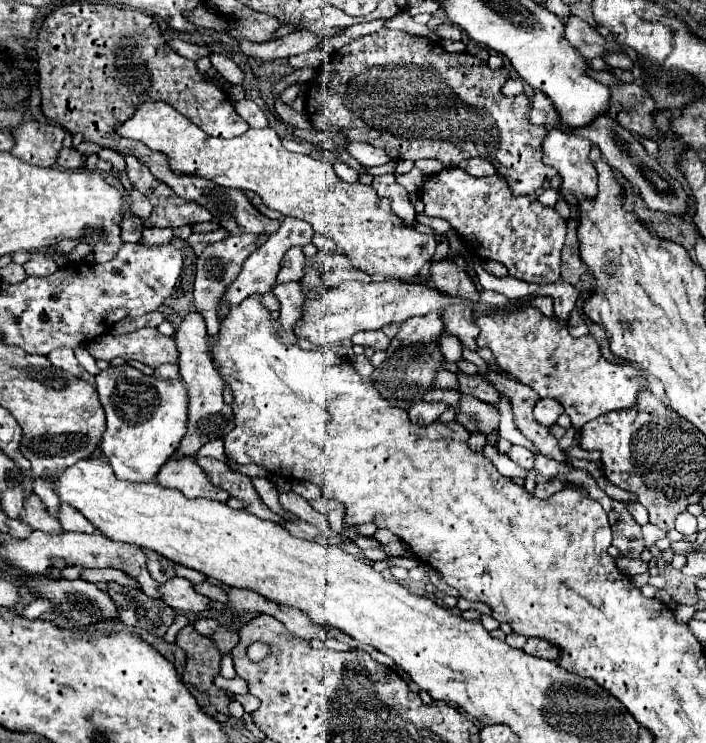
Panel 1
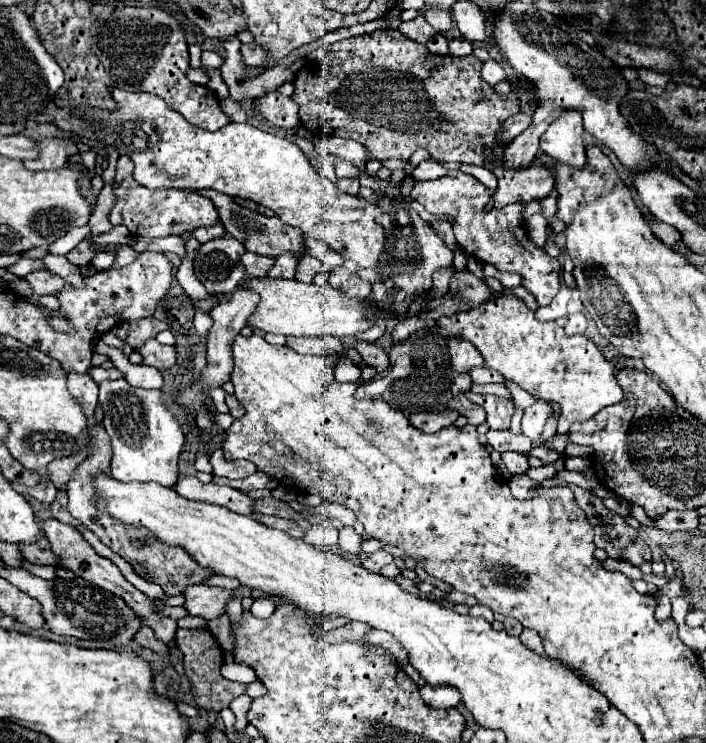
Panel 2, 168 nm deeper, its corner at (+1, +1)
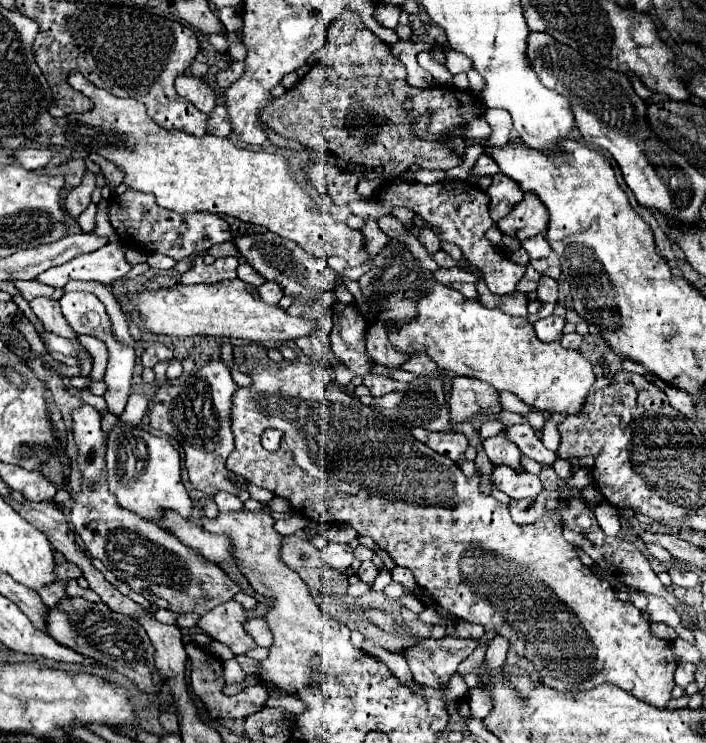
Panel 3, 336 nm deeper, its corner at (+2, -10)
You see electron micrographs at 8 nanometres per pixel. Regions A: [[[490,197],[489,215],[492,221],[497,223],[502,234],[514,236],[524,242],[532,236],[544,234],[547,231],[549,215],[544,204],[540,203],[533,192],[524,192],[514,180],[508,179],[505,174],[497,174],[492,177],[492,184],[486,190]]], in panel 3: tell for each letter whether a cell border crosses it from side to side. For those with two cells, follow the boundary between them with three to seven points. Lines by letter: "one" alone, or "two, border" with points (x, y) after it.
A: two, border (525, 193), (512, 209), (498, 223)

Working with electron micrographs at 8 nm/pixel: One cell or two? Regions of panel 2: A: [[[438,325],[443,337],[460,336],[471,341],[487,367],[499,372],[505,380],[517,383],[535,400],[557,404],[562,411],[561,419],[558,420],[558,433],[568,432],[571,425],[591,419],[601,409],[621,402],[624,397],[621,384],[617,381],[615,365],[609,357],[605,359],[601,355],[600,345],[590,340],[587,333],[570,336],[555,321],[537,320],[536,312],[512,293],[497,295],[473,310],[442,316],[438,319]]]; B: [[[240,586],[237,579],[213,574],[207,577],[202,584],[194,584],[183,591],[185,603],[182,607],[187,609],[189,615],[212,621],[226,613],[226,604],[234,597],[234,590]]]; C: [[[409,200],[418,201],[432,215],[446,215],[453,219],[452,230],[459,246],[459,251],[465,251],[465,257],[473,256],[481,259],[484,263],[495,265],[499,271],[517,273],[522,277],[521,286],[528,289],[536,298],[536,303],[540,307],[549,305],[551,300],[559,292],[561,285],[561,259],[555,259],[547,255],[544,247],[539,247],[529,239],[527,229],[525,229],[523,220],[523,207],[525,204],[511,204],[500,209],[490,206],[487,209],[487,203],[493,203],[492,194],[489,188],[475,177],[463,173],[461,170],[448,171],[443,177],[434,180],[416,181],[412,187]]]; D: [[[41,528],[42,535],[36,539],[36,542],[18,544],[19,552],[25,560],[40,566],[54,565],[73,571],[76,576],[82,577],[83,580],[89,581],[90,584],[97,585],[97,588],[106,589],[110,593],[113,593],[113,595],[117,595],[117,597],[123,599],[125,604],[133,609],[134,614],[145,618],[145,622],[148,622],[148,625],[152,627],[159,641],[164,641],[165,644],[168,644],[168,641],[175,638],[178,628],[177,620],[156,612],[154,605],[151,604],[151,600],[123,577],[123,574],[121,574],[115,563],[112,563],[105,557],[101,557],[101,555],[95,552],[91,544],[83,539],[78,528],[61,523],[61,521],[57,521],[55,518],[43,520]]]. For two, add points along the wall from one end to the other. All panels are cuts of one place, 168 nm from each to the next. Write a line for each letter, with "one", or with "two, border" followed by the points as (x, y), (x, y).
A: one
B: two, border (202, 584), (231, 588), (233, 590)
C: one
D: two, border (43, 533), (48, 540), (50, 550), (57, 558), (58, 565)

